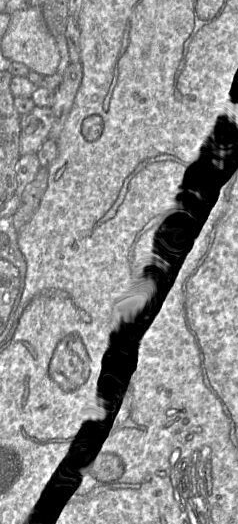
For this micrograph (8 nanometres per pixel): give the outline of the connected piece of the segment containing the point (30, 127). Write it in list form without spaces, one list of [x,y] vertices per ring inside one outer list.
[[[35,106],[20,119],[20,155],[37,154],[48,139],[53,126],[54,113],[50,107]]]

